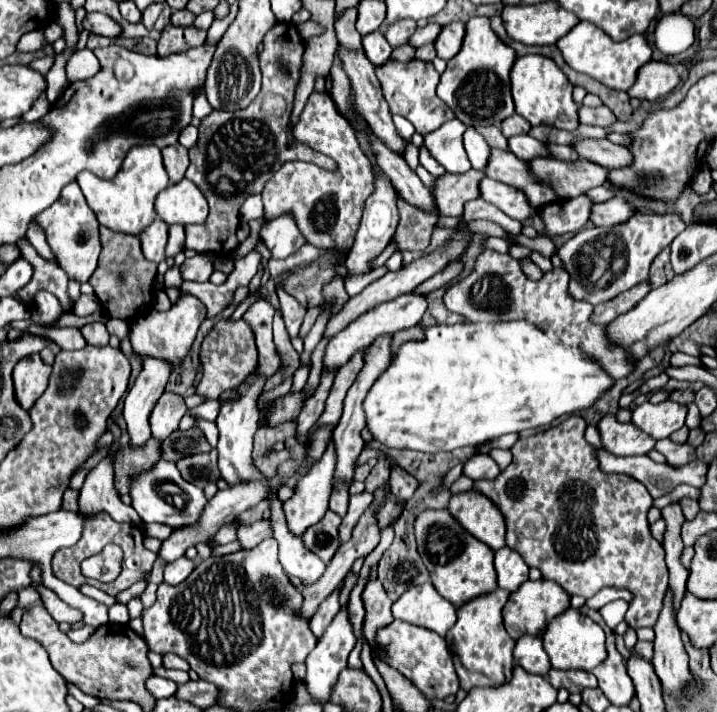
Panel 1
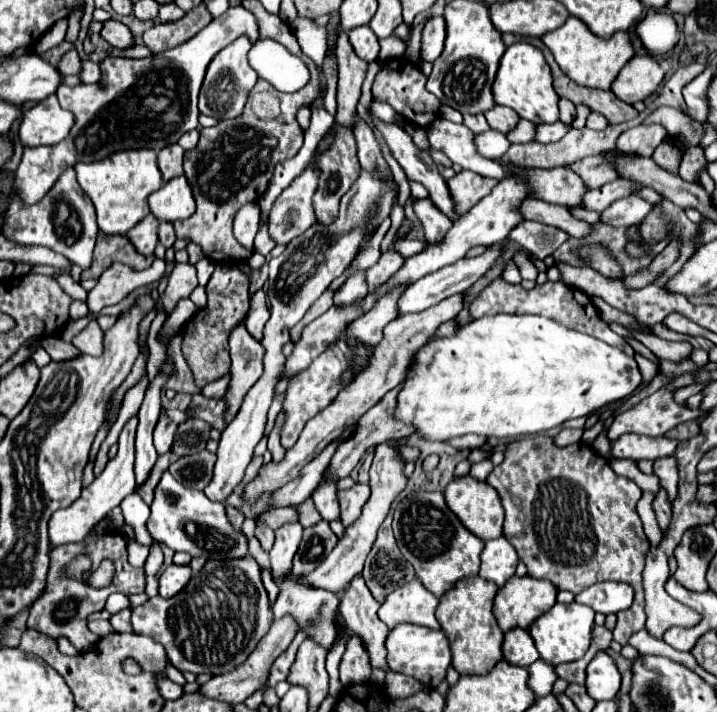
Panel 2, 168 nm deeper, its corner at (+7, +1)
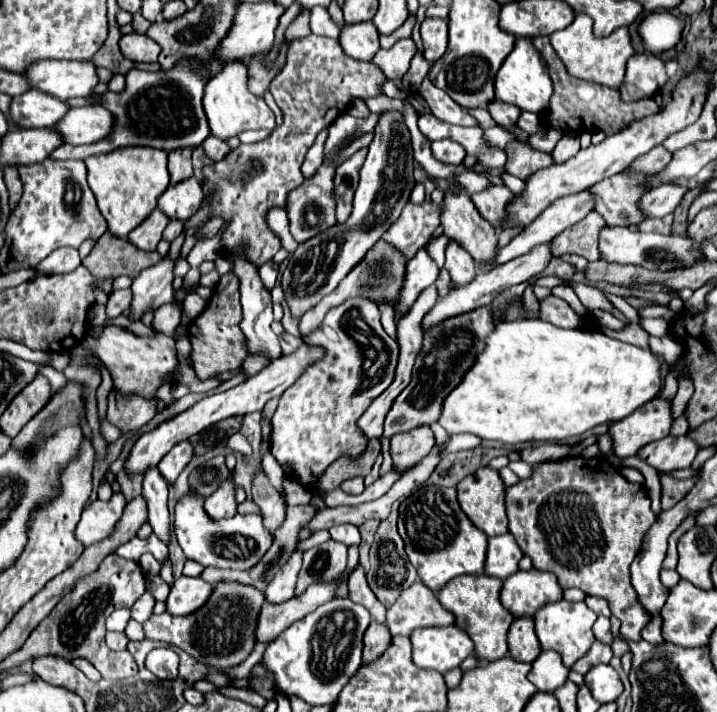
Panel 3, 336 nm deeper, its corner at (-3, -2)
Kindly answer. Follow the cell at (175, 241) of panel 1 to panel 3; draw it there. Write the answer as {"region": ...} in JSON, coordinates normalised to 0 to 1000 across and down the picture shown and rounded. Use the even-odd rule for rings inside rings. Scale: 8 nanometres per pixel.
{"region":[[[237,309],[232,323],[229,323],[229,337],[240,340],[243,334],[248,334],[254,329],[254,323],[257,323],[257,312],[254,309]]]}

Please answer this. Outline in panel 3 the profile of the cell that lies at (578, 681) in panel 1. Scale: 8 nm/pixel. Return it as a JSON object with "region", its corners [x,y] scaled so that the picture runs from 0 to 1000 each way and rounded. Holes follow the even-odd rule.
{"region":[[[828,902],[826,910],[798,935],[798,941],[809,944],[809,947],[817,947],[831,933],[848,933],[851,924],[854,924],[854,910],[840,904],[840,902]]]}

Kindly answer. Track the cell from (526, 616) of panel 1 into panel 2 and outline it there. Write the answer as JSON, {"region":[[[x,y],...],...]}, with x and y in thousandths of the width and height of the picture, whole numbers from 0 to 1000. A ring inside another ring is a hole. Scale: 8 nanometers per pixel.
{"region":[[[714,810],[695,827],[689,841],[689,867],[706,889],[717,881],[736,883],[759,858],[775,847],[775,824],[745,810]]]}

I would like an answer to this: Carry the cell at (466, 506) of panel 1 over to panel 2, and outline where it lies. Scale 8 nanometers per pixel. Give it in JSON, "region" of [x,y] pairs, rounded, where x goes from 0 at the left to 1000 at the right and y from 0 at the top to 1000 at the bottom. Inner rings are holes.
{"region":[[[656,667],[650,670],[639,670],[633,673],[622,687],[619,687],[619,698],[622,706],[628,712],[628,718],[633,723],[639,723],[639,729],[644,732],[644,737],[661,749],[667,757],[672,760],[683,760],[700,751],[700,732],[703,732],[703,715],[697,706],[697,698],[692,692],[689,684],[683,684],[675,676],[664,676]]]}

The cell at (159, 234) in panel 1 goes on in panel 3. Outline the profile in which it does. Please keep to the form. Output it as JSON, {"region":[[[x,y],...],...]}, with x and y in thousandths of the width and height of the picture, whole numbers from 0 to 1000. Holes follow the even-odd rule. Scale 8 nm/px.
{"region":[[[220,292],[179,331],[179,337],[192,346],[195,351],[218,351],[218,343],[226,337],[226,326],[234,315],[234,303],[226,301]]]}

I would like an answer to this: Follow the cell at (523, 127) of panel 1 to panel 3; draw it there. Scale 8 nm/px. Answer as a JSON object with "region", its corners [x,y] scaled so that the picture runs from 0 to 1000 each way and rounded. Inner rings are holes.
{"region":[[[689,140],[689,143],[681,146],[681,157],[692,169],[692,174],[697,174],[697,177],[720,174],[722,163],[725,163],[725,154],[720,149],[711,149],[711,146],[695,143],[695,140]]]}

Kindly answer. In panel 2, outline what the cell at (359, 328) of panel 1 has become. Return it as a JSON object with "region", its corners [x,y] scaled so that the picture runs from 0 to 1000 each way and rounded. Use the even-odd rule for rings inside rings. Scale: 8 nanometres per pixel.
{"region":[[[700,341],[686,344],[686,347],[681,347],[681,350],[675,353],[675,358],[669,358],[669,361],[661,361],[661,364],[650,364],[650,361],[647,361],[647,364],[642,364],[639,369],[630,369],[630,372],[625,372],[625,375],[616,375],[614,381],[605,381],[605,383],[594,386],[591,392],[575,397],[575,400],[558,414],[558,420],[555,420],[555,442],[569,442],[569,440],[594,437],[597,431],[611,428],[616,420],[650,409],[664,392],[669,392],[669,389],[681,381],[681,375],[683,375],[683,372],[689,369],[689,364],[697,358],[697,350],[700,350]]]}

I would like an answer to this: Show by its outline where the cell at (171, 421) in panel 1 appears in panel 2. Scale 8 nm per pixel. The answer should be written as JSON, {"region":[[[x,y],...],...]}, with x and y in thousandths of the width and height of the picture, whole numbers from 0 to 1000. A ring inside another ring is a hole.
{"region":[[[223,577],[223,588],[220,588],[218,603],[215,603],[215,628],[218,628],[220,636],[237,633],[237,625],[240,625],[245,600],[248,597],[232,583],[232,577]]]}

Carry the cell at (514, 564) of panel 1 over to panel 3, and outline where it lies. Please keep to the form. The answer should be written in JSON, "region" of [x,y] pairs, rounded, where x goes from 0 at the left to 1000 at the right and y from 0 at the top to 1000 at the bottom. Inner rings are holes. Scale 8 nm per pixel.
{"region":[[[697,750],[681,758],[675,803],[681,809],[692,809],[697,815],[709,812],[722,801],[722,789],[728,784],[728,772],[722,770],[714,750]]]}

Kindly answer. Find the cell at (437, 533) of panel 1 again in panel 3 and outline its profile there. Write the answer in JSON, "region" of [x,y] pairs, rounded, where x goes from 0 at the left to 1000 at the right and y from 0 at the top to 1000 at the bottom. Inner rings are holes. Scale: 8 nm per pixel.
{"region":[[[594,680],[594,683],[577,688],[558,708],[558,716],[555,716],[555,747],[558,747],[558,753],[561,753],[563,764],[566,764],[569,787],[580,798],[586,815],[605,831],[611,831],[619,820],[625,820],[636,809],[644,809],[644,806],[672,806],[675,803],[681,753],[672,744],[667,744],[653,730],[653,725],[644,719],[639,702],[636,702],[636,685],[619,685],[619,683]]]}

